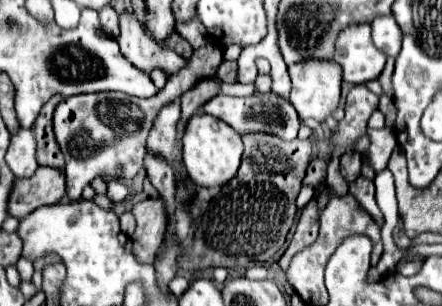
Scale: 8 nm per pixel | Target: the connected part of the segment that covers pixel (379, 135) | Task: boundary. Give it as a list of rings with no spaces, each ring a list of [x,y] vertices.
[[[369,129],[367,135],[371,137],[371,147],[367,151],[367,159],[375,171],[381,171],[387,165],[393,147],[397,145],[395,131],[393,129],[379,129],[379,131]]]

